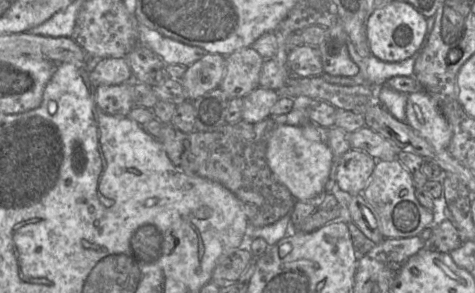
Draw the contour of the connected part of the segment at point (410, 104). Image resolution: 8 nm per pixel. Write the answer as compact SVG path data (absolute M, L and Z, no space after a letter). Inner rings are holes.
M424 90L406 96L405 122L435 149L447 149L452 130L434 99Z

